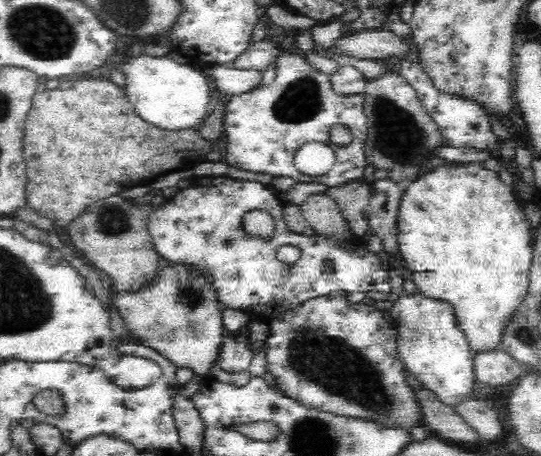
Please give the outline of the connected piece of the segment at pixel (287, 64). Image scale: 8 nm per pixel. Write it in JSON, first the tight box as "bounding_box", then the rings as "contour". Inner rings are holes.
{"bounding_box":[224,52,367,187],"contour":[[[282,52],[275,65],[276,79],[270,85],[260,86],[248,93],[233,95],[225,108],[224,129],[228,137],[228,165],[240,170],[270,173],[274,177],[292,177],[301,183],[321,183],[327,187],[345,185],[348,181],[363,177],[367,166],[365,141],[367,138],[367,119],[363,112],[363,94],[338,95],[332,88],[330,77],[316,70],[306,58],[294,53]],[[334,125],[345,127],[352,136],[352,143],[343,147],[330,140]],[[311,141],[321,141],[334,150],[336,160],[327,174],[312,177],[300,173],[294,165],[296,149]]]}

